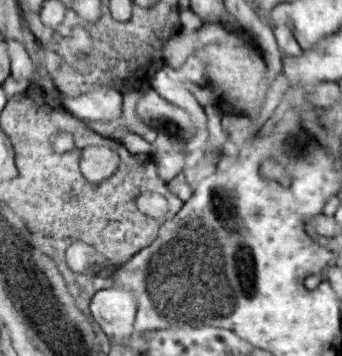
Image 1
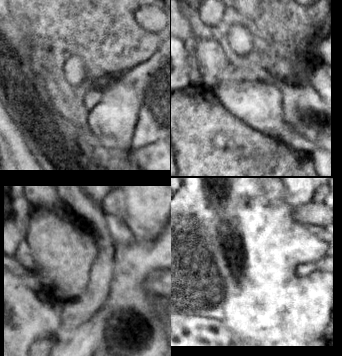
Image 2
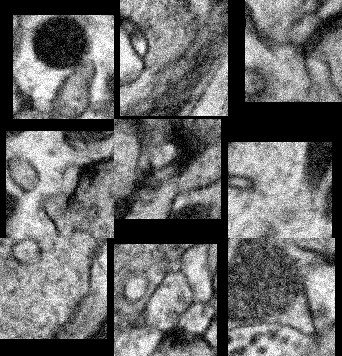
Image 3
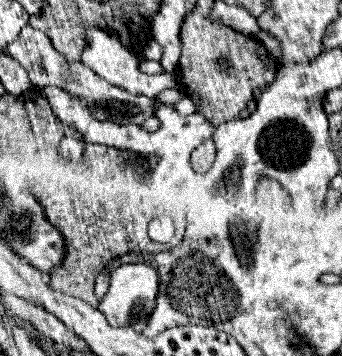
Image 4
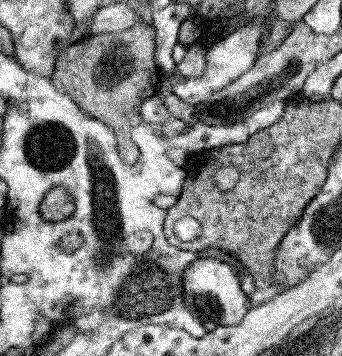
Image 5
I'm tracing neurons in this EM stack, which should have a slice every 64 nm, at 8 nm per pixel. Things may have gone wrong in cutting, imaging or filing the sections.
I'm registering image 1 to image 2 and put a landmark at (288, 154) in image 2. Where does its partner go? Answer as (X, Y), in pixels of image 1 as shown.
(128, 156)

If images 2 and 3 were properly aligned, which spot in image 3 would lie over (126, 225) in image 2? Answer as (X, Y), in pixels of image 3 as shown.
(293, 22)

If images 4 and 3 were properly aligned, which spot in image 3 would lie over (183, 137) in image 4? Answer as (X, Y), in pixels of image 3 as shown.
(41, 151)

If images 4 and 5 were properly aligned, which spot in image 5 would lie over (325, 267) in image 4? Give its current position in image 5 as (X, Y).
(24, 266)

